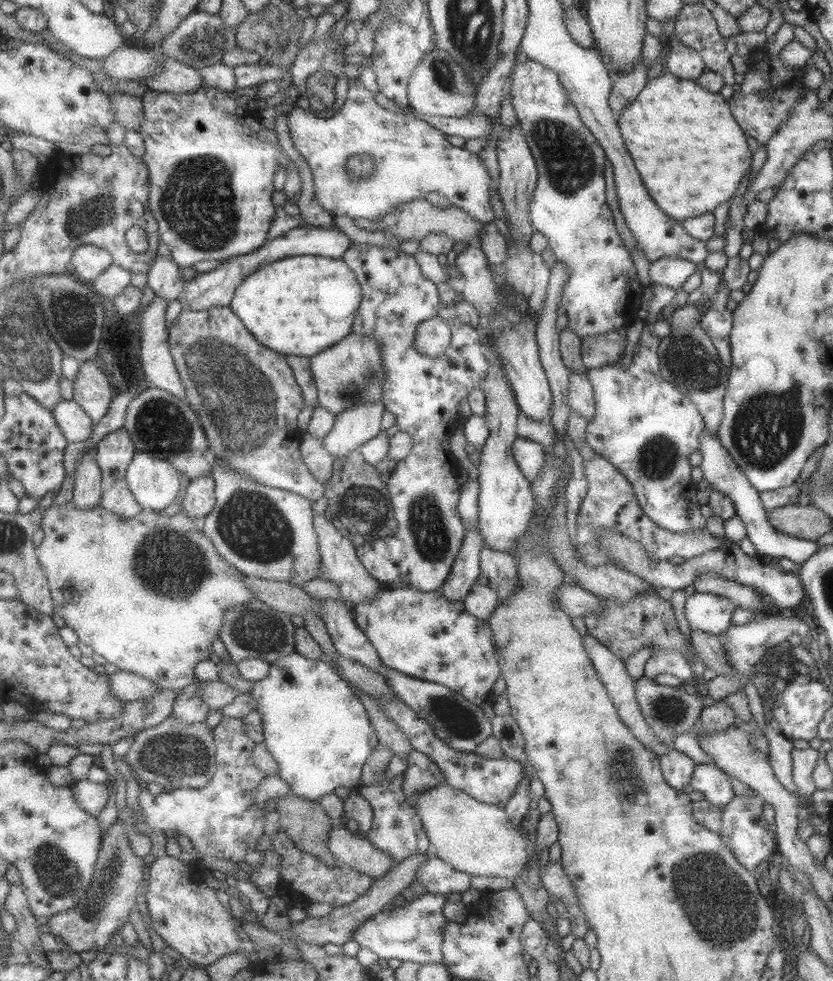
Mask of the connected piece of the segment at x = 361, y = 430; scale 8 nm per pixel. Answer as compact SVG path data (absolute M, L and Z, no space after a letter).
M383 402L356 405L349 411L338 414L335 426L327 435L325 448L333 459L345 459L363 444L369 442L381 432L381 420L386 406Z

